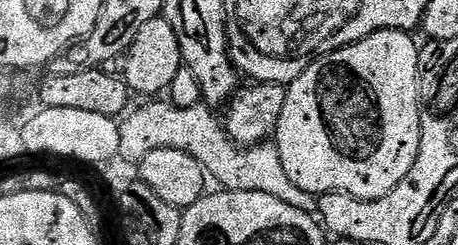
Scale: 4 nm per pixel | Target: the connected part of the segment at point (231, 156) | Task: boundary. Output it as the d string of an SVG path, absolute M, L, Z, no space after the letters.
M169 100L147 102L150 103L140 107L134 115L131 113L121 119L118 153L123 159L126 157L131 164L137 164L148 156L148 152L156 152L160 148L183 150L206 169L213 181L215 178L219 182L217 185L221 189L264 192L268 196L276 196L276 200L284 200L284 204L292 204L292 208L300 208L305 214L317 215L318 198L292 184L288 172L284 172L284 160L280 160L277 145L239 145L230 138L219 116L214 115L217 113L205 104L181 110Z

